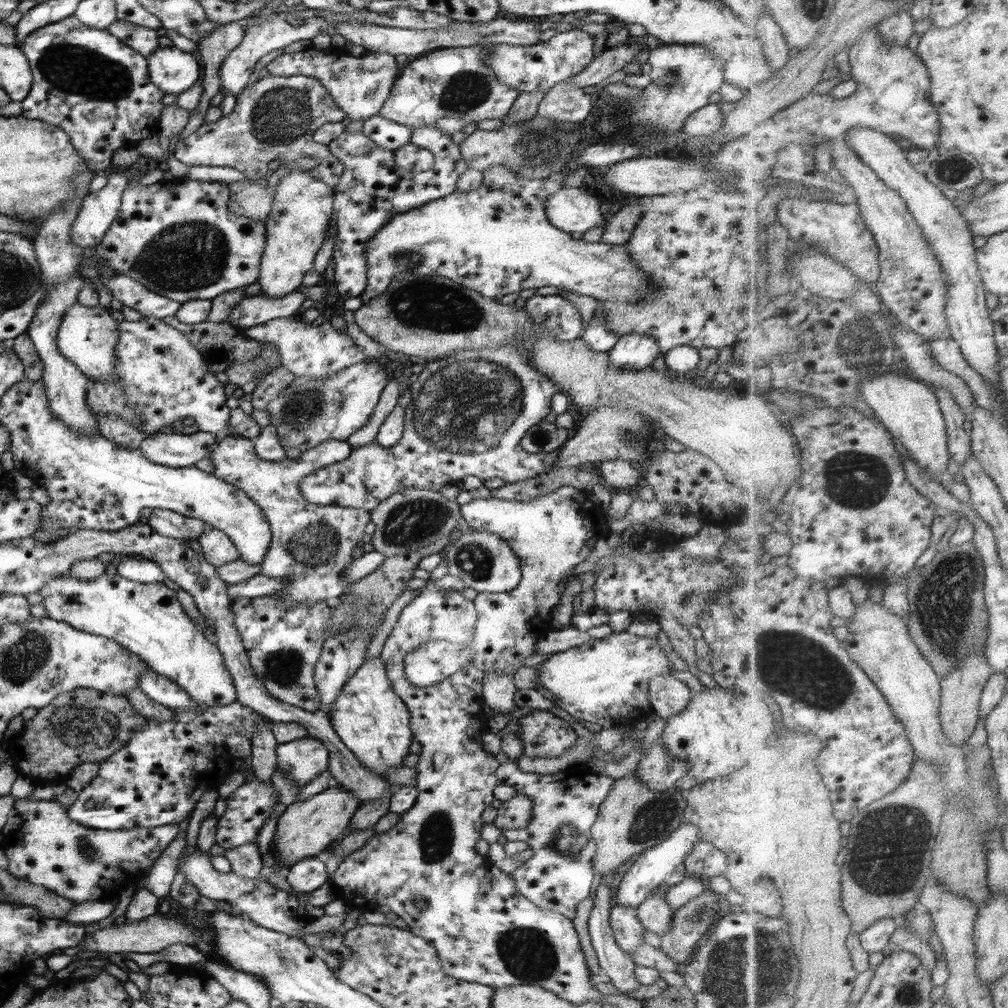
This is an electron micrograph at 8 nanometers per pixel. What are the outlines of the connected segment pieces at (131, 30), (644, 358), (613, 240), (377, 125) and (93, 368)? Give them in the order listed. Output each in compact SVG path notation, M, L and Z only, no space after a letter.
M118 19L108 28L108 32L122 40L124 44L130 45L136 52L140 52L142 56L152 56L160 48L159 36L152 28L136 26Z
M626 334L609 350L608 360L620 370L644 370L652 366L660 354L656 338L646 334Z
M639 198L635 199L624 206L614 215L609 215L606 222L605 230L602 235L604 244L626 244L632 236L632 231L641 218L641 210L643 207L639 204Z
M379 114L367 118L362 128L363 134L373 141L374 146L392 152L410 143L411 130L408 126L392 122Z
M72 303L62 315L57 330L56 345L60 353L74 363L88 380L106 381L112 377L116 367L116 343L118 343L119 316L111 309L96 306L82 306Z

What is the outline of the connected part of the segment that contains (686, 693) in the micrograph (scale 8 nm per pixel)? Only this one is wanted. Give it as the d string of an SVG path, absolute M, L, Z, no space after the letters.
M671 674L654 676L648 682L648 695L652 712L665 719L684 711L692 698L690 688Z

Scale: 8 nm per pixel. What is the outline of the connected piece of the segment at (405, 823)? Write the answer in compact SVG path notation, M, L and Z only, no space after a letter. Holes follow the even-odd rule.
M430 581L424 588L418 590L418 596L414 600L410 601L402 611L399 620L395 622L393 632L390 634L389 638L385 641L384 649L382 650L381 660L384 663L386 670L386 677L391 683L392 691L400 696L404 701L404 704L408 707L410 713L410 728L412 729L413 740L418 741L422 745L422 750L420 750L419 756L420 760L416 763L416 768L418 774L414 780L414 785L418 791L418 796L416 798L416 804L412 806L408 812L401 815L401 819L392 827L390 830L382 834L374 834L374 836L368 839L368 842L364 843L356 852L348 854L346 858L343 858L342 863L338 865L338 868L332 872L330 880L339 889L346 900L345 904L349 909L357 909L360 912L365 910L372 911L377 910L380 906L388 906L394 914L397 914L402 920L406 921L408 924L407 928L410 932L424 938L436 950L440 962L442 962L442 968L448 976L452 978L458 978L458 980L466 982L476 982L478 984L485 984L486 986L492 987L508 987L512 985L538 985L550 992L556 994L558 998L563 998L565 1001L571 1002L575 1005L586 1004L586 1002L596 1002L597 1007L602 1005L602 993L598 989L592 987L592 982L590 981L590 970L584 959L584 952L582 947L580 947L580 940L578 939L578 933L574 929L574 923L572 919L556 912L548 911L542 909L536 904L527 900L516 887L516 881L512 875L507 875L502 872L496 865L489 862L489 858L486 855L480 855L474 846L476 842L481 838L481 828L483 826L482 813L486 810L486 807L496 804L496 799L494 798L494 788L499 784L497 781L497 776L494 774L496 769L499 767L499 763L496 761L495 756L490 756L482 747L482 734L489 731L488 721L490 714L484 711L484 700L482 698L483 690L483 678L485 676L479 669L476 669L474 664L470 664L466 669L452 674L452 677L442 680L439 684L430 687L418 687L413 686L405 678L403 672L404 662L403 659L408 652L415 650L420 644L424 642L429 642L430 640L441 640L450 641L454 644L469 644L472 642L473 630L475 629L475 623L477 620L477 612L474 607L474 603L471 600L465 598L459 591L454 590L442 590L436 588L434 581ZM424 896L426 897L426 908L416 908L414 906L414 897Z

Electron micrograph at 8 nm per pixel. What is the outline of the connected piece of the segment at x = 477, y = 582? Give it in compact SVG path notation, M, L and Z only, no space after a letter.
M472 530L471 533L462 534L457 542L447 547L445 560L448 560L448 574L460 578L466 588L474 588L479 593L508 593L514 590L521 580L520 559L512 546L496 534Z

